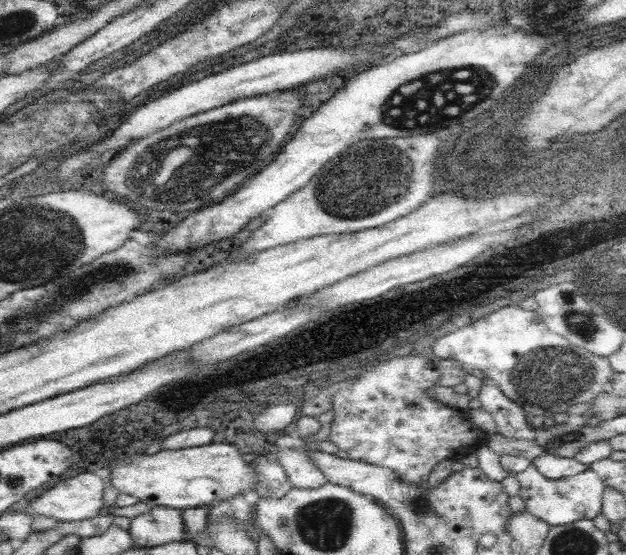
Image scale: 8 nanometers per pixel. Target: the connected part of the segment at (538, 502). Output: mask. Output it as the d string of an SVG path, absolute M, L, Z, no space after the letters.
M586 465L586 470L577 475L560 477L560 479L539 478L531 467L514 475L520 482L520 497L526 504L526 510L537 519L542 519L550 526L558 526L577 521L592 520L601 513L604 495L602 477Z

